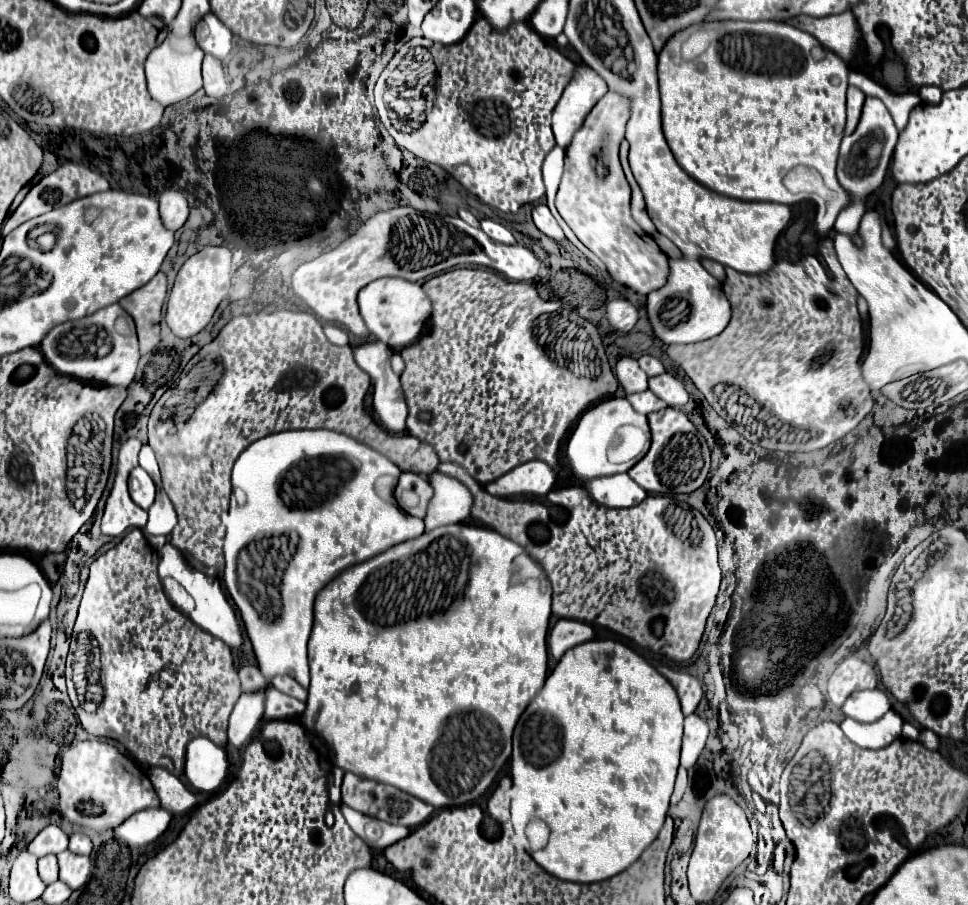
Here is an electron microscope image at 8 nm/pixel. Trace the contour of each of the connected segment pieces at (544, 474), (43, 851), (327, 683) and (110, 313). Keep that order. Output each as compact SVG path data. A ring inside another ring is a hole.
M540 460L528 462L511 470L498 480L485 486L486 491L499 497L506 497L518 493L536 494L546 496L556 482L556 474L548 464Z
M50 824L46 826L30 844L28 844L28 850L34 854L34 856L46 856L46 854L60 854L62 850L68 848L68 836L56 826L56 824Z
M450 524L450 526L440 526L438 530L424 532L418 538L400 542L394 548L388 548L386 552L374 556L372 560L350 566L348 570L340 572L330 584L326 584L322 592L318 592L314 602L314 626L308 640L310 690L302 718L308 730L320 734L330 744L330 748L334 750L334 762L342 770L402 788L404 792L410 792L412 796L418 796L420 800L434 804L434 808L470 804L492 786L496 774L510 758L512 730L520 714L530 704L530 700L534 700L534 696L542 690L542 684L546 680L546 668L548 668L546 634L550 622L550 590L540 592L538 578L520 580L512 584L512 576L516 570L514 558L522 552L524 552L522 546L518 546L510 538L504 538L502 534L490 528ZM468 552L472 560L470 576L468 576Z
M110 304L90 316L62 322L42 338L38 348L48 360L48 364L60 374L126 388L134 380L140 354L138 354L138 338L134 334L132 322L128 334L120 334L116 330L116 320L122 314L124 310L120 304Z

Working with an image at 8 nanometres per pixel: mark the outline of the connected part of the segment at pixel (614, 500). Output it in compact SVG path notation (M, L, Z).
M612 474L600 478L570 476L560 482L562 488L568 488L570 484L582 488L596 504L606 508L630 508L648 496L646 490L640 488L628 474Z

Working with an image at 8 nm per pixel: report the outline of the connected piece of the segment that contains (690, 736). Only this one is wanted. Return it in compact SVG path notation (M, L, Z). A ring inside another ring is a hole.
M696 714L686 716L684 718L684 738L682 738L680 766L692 768L696 764L700 752L704 750L706 738L708 738L708 724Z

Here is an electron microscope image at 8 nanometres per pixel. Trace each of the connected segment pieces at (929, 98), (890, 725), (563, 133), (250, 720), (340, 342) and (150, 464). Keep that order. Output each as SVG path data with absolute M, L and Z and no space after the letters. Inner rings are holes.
M922 86L920 90L918 90L918 96L922 98L922 102L926 102L926 104L936 104L940 98L942 98L942 90L938 90L936 86Z
M890 710L880 720L870 724L846 718L840 724L840 728L854 744L862 748L872 748L872 750L886 748L896 738L896 712Z
M586 64L576 66L574 78L566 86L558 106L552 114L552 130L558 146L570 144L578 124L586 118L586 112L608 92L608 84Z
M262 692L242 694L236 702L230 724L228 724L228 742L236 748L244 748L252 738L254 730L262 720Z
M324 324L324 334L326 334L326 338L328 338L332 344L336 344L336 346L348 346L348 342L350 342L348 334L346 334L342 328L334 326L334 324Z
M144 444L144 446L142 446L142 450L140 450L140 466L142 466L144 470L158 472L158 464L156 464L154 452L152 452L152 448L150 448L148 444Z

